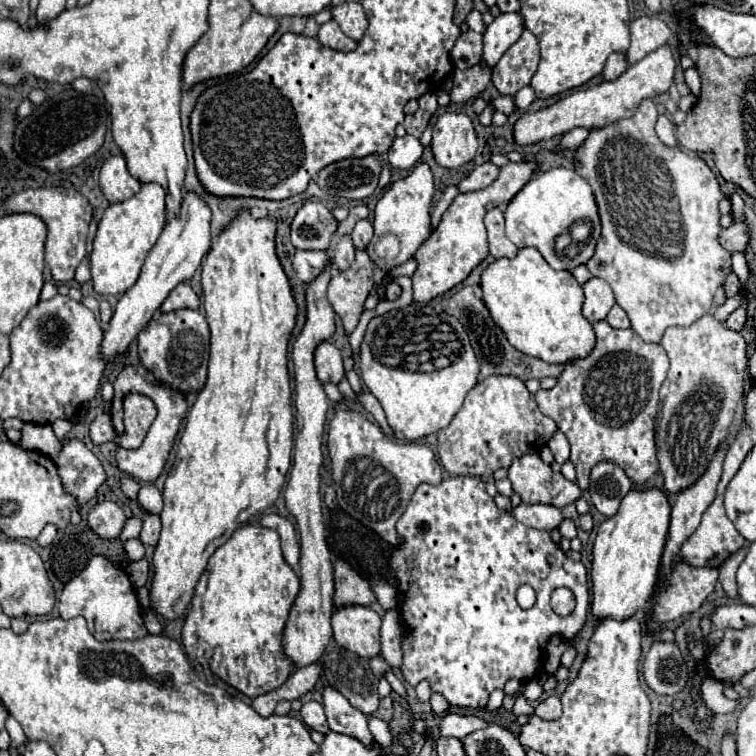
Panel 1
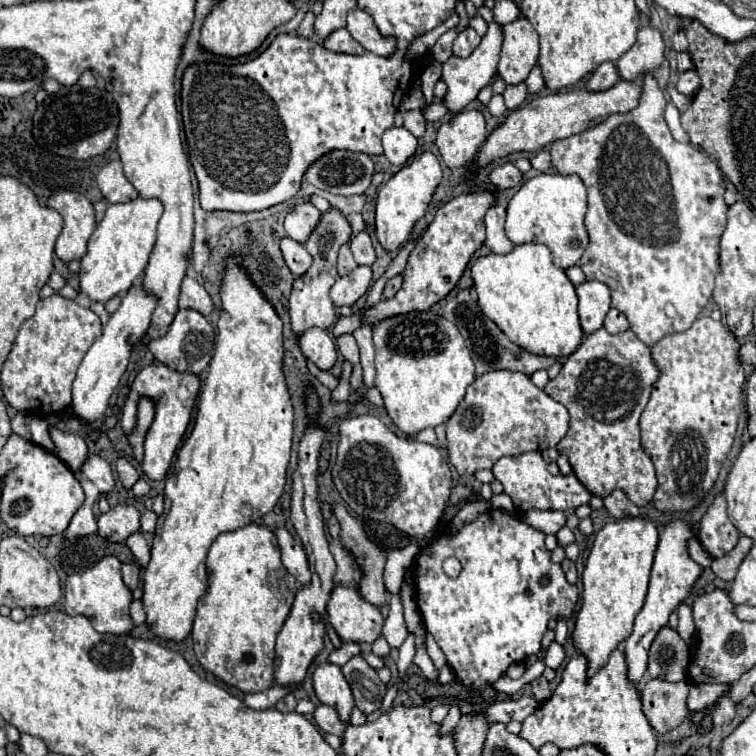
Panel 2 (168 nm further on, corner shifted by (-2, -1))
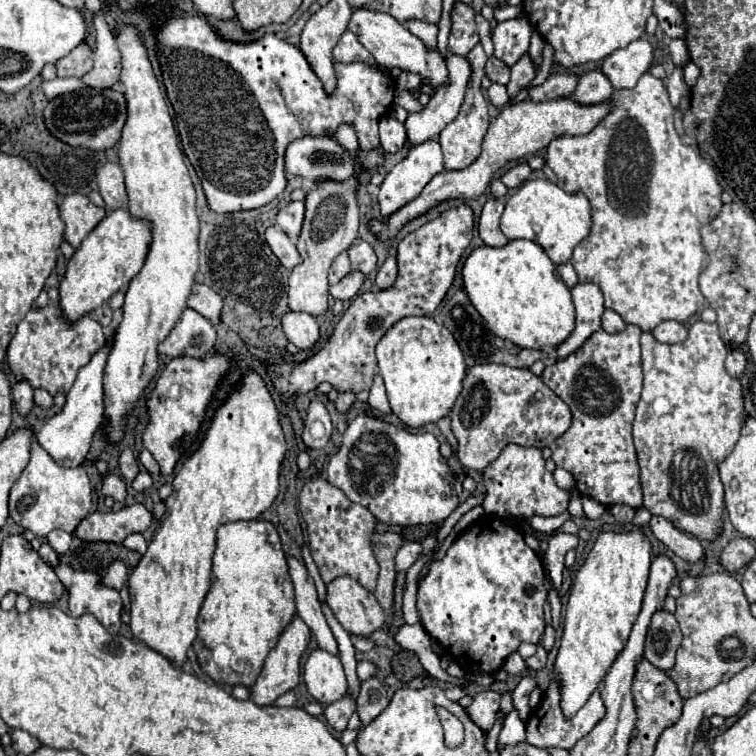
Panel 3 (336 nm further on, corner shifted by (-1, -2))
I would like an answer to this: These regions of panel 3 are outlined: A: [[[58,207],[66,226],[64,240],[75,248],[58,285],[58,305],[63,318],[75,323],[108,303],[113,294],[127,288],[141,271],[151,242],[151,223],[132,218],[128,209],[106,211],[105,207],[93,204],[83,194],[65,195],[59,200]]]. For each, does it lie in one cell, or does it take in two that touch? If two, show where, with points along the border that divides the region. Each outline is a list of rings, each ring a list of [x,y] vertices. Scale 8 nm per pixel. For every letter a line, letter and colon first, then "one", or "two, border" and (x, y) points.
A: two, border (108, 211), (91, 230), (75, 249)

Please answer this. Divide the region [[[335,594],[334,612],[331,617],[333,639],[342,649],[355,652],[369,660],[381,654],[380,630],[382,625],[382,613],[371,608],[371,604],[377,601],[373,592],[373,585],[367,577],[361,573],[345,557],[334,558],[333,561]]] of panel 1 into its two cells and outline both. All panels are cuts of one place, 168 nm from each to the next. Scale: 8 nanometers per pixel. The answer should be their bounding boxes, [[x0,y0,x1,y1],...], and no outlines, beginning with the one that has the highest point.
[[333,557,377,607],[331,604,382,660]]

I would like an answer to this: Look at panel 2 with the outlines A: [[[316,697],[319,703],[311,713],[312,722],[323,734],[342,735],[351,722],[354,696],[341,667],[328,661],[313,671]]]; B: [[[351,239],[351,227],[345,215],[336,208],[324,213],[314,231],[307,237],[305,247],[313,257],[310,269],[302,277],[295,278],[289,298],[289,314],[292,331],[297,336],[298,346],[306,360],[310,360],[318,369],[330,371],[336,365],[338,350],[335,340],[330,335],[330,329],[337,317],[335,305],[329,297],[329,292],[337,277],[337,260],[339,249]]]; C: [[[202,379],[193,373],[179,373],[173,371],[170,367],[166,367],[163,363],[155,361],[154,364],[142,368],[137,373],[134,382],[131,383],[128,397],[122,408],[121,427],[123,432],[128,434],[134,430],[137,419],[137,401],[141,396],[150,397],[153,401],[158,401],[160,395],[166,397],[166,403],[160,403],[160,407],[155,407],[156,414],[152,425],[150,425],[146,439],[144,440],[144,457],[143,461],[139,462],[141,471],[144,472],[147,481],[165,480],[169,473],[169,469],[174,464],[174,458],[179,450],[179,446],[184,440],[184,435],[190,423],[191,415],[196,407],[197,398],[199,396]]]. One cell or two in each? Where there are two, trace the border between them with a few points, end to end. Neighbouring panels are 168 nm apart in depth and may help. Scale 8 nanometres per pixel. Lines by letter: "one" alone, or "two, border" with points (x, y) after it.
A: two, border (319, 703), (331, 706), (337, 712), (338, 717), (347, 725)
B: two, border (329, 331), (318, 326), (311, 326), (297, 338)
C: one

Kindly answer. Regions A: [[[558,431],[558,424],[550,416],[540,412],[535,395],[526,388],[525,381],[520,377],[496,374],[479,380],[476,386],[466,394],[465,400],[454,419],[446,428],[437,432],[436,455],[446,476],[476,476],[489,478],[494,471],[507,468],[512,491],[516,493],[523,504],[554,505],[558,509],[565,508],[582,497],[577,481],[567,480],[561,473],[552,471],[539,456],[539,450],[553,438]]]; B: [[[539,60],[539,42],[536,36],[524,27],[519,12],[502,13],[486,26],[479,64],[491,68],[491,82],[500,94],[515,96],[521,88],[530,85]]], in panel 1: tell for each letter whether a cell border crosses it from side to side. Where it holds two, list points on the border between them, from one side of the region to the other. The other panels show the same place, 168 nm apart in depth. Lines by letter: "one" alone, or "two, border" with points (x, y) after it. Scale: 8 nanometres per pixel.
A: two, border (538, 453), (531, 452), (517, 456), (508, 464), (507, 469)
B: two, border (524, 27), (517, 39), (491, 68)

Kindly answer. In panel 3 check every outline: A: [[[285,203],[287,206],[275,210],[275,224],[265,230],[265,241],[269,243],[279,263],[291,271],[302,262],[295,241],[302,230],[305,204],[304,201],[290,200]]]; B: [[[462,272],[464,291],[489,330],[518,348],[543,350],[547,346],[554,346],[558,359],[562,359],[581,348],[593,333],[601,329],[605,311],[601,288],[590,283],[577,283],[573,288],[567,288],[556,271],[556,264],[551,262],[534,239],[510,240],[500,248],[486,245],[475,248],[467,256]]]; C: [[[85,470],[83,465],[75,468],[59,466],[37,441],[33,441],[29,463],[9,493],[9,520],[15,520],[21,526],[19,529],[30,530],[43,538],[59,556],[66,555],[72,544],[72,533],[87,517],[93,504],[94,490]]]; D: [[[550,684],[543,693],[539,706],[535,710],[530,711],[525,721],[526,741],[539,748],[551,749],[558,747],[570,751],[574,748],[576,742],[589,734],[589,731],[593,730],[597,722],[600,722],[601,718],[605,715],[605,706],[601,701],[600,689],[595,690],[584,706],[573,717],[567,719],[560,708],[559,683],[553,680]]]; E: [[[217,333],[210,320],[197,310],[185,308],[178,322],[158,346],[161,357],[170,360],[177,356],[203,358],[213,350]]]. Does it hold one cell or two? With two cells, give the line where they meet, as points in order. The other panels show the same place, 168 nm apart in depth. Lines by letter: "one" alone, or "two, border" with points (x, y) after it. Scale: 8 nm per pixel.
A: two, border (275, 224), (284, 233), (294, 242)
B: two, border (570, 289), (569, 292), (575, 314), (574, 322), (570, 334), (556, 347)
C: two, border (71, 534), (63, 529), (56, 528), (45, 539)
D: one
E: one

